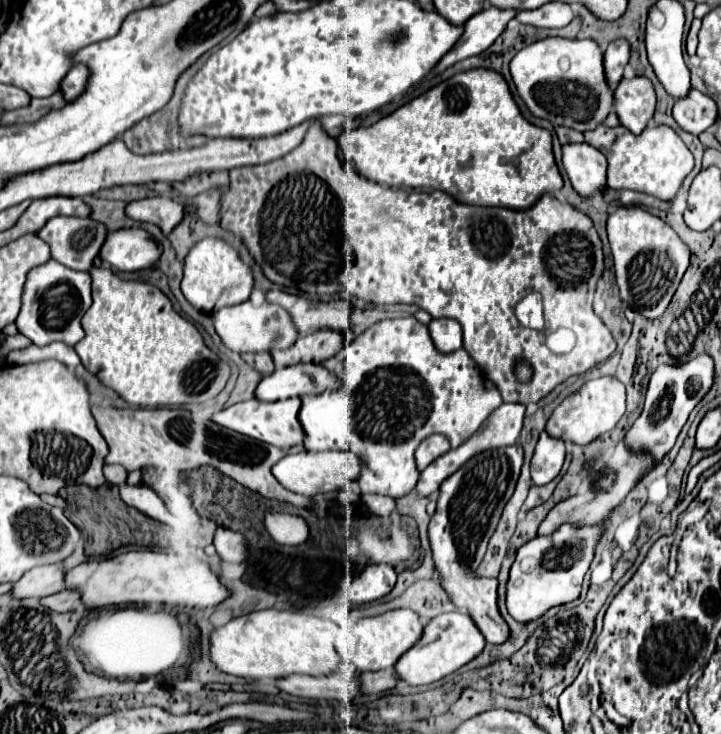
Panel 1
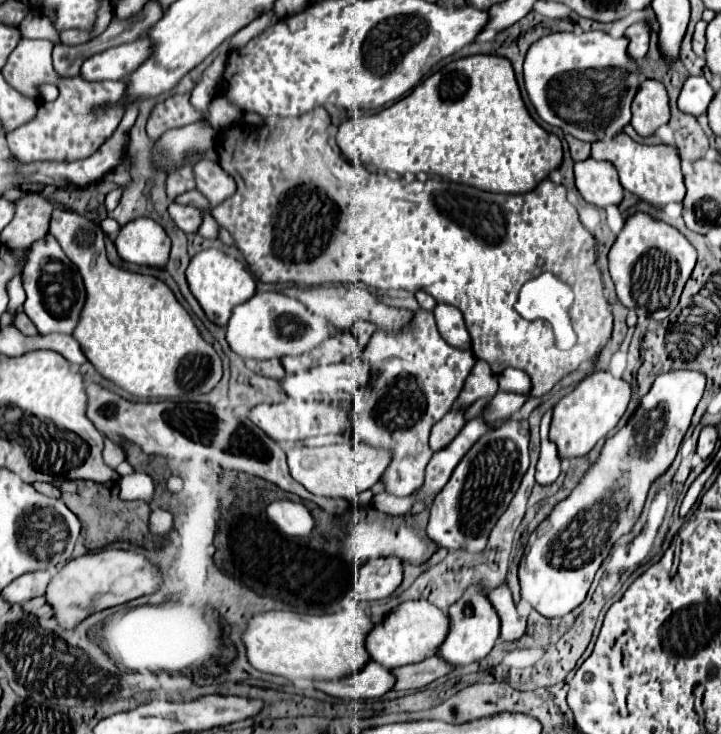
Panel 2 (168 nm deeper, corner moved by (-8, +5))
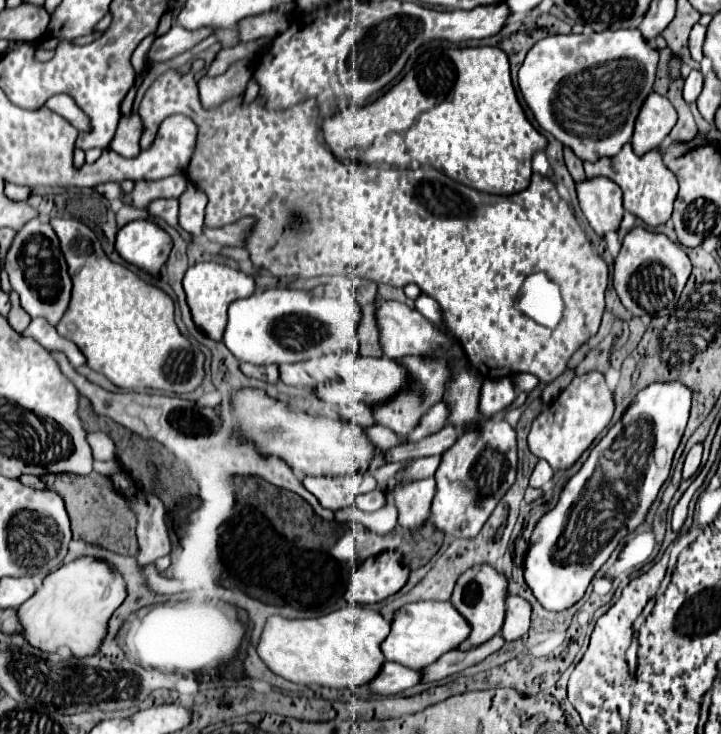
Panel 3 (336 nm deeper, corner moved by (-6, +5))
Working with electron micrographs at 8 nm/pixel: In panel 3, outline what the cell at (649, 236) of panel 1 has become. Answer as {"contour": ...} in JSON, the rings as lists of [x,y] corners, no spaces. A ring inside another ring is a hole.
{"contour":[[[643,227],[631,229],[613,263],[613,285],[627,311],[635,317],[665,317],[675,311],[677,299],[691,275],[691,259],[683,245],[673,243],[663,233],[653,233]]]}

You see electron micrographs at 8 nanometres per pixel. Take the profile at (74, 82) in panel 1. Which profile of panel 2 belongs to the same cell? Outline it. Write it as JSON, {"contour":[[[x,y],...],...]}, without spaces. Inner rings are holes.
{"contour":[[[141,37],[133,43],[111,47],[103,53],[89,57],[81,67],[81,75],[89,81],[125,79],[151,55],[153,55],[153,41],[149,41],[149,37]]]}

